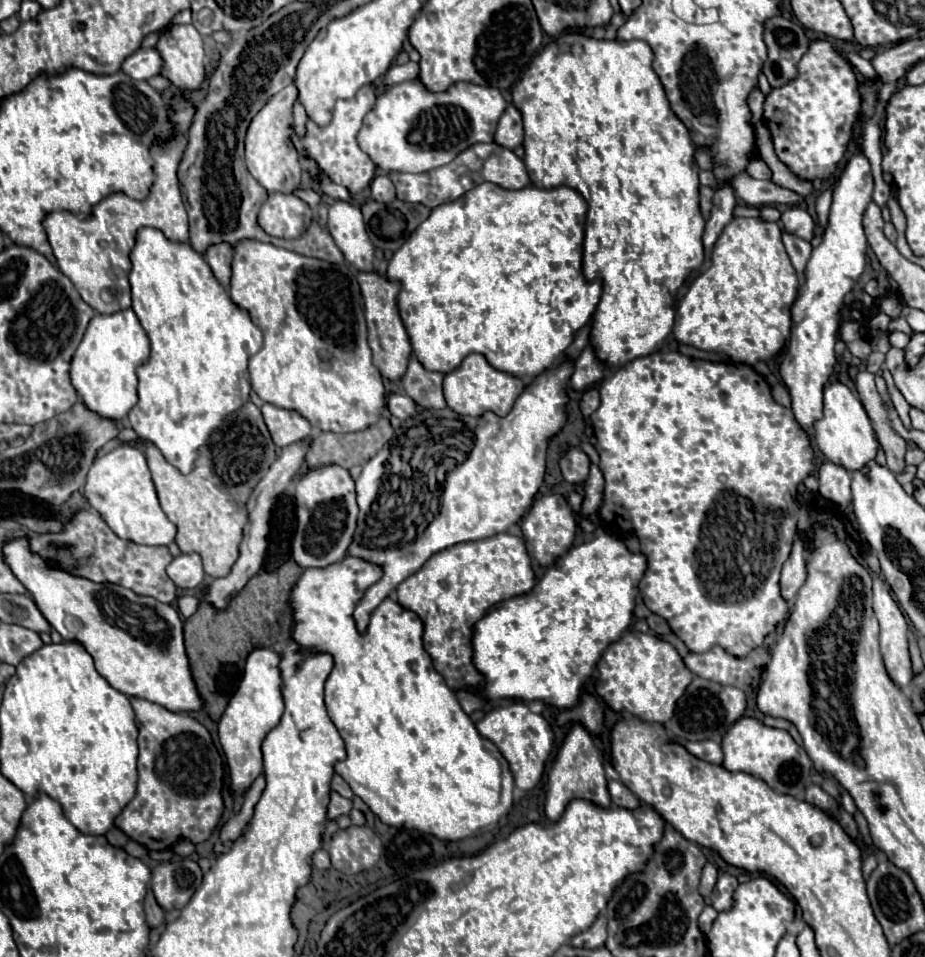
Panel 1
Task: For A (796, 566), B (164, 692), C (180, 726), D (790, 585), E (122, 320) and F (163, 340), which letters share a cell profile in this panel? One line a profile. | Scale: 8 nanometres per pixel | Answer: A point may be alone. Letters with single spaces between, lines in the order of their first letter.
A D
B
C
E
F

